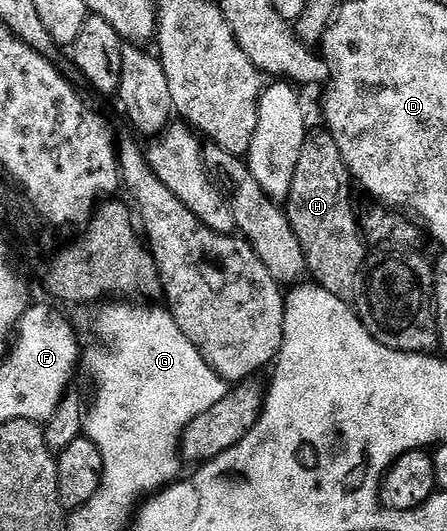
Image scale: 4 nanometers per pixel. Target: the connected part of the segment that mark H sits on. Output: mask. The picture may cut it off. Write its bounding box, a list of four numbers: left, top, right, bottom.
[287,131,365,299]

